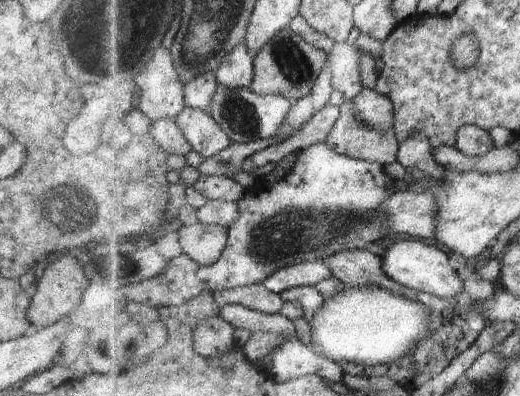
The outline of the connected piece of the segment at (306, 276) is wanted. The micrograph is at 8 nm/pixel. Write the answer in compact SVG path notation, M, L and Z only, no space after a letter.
M325 261L307 262L307 264L287 266L285 270L275 272L267 282L264 282L264 285L273 292L283 294L301 286L317 286L319 282L332 276L333 270Z

